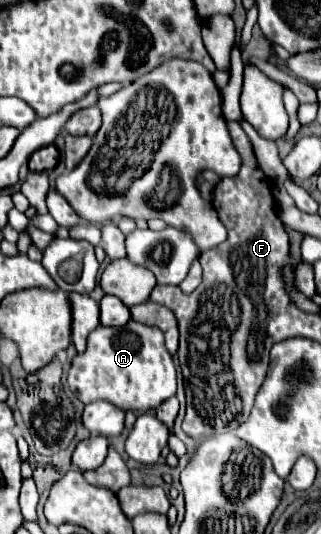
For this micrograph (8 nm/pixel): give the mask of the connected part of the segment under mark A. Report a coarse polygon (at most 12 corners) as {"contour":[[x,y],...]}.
{"contour":[[99,326],[67,384],[151,410],[175,396],[159,328]]}

